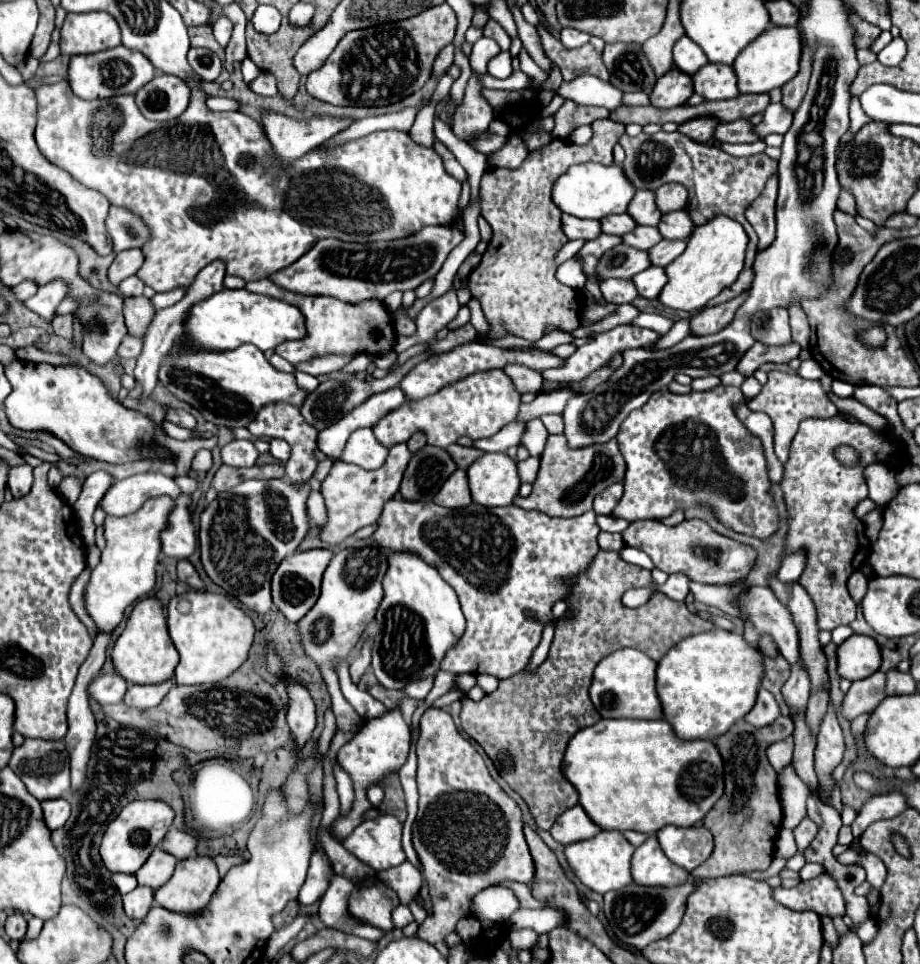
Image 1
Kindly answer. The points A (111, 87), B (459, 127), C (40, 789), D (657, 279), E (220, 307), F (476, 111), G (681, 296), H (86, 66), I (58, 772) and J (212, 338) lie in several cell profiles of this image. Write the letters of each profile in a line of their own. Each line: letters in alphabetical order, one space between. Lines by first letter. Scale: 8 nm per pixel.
A H
B F
C I
D
E J
G

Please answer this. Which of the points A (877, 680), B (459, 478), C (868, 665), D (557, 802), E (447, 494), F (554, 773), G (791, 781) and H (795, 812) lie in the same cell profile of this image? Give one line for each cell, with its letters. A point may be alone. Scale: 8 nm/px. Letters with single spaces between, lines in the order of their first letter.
A
B E
C
D F
G H

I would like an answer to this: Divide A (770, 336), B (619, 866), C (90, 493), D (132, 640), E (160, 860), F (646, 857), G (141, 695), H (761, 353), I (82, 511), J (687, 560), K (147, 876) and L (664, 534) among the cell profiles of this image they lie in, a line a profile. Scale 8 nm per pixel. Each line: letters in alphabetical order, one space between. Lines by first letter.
A
B
C I
D
E K
F
G
H
J L

